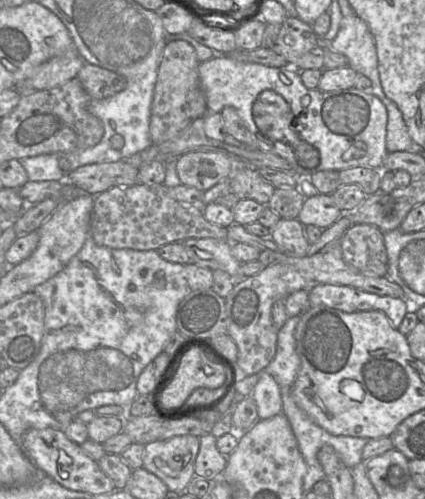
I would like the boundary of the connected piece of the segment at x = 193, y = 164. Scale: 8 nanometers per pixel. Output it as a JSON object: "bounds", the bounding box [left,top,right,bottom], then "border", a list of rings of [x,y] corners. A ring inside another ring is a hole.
{"bounds":[176,151,235,191],"border":[[[193,151],[177,158],[176,171],[183,185],[207,191],[223,179],[229,178],[235,164],[215,152]]]}

